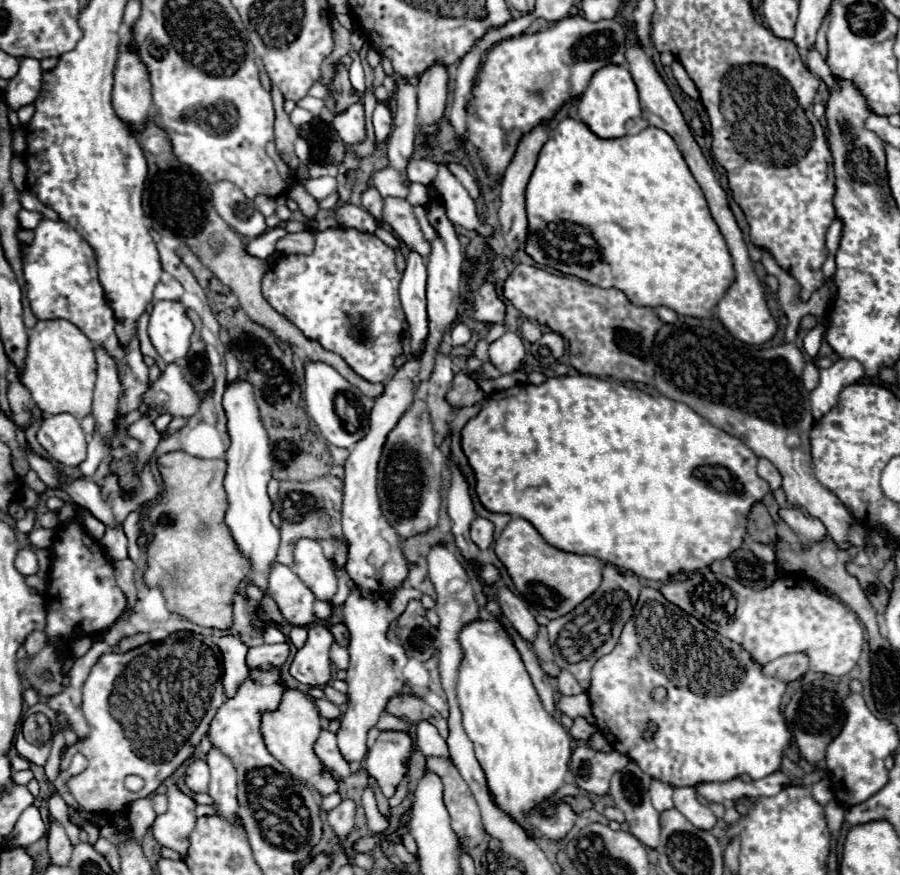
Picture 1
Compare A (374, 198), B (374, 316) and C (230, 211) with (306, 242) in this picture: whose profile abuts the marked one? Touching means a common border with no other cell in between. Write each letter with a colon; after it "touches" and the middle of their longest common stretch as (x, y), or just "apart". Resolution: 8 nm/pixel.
A: apart
B: touches (303, 253)
C: apart

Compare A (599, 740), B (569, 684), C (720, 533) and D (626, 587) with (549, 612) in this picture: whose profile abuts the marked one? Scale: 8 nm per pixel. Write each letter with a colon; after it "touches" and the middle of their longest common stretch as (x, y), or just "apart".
A: apart
B: apart
C: touches (554, 545)
D: touches (583, 599)

